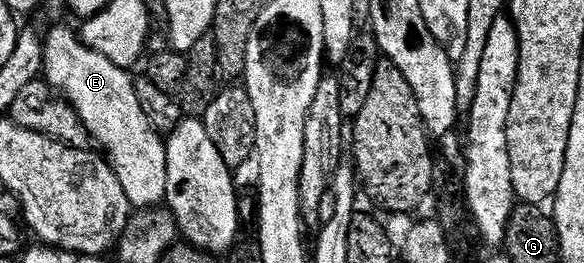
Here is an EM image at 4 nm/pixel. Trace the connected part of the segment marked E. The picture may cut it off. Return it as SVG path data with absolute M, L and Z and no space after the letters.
M55 26L43 40L42 77L79 113L90 141L101 148L132 207L158 207L167 196L167 143L145 116L126 69L86 45L75 30Z

